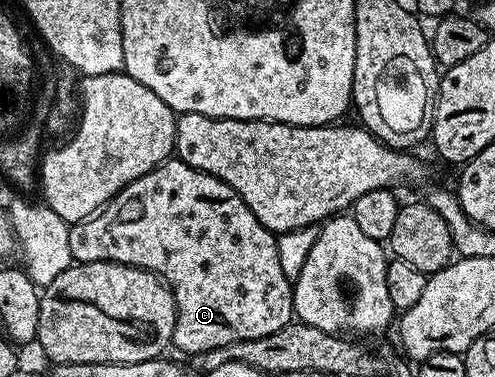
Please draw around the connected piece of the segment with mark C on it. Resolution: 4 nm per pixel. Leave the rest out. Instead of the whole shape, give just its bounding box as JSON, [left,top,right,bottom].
[69,156,294,356]

